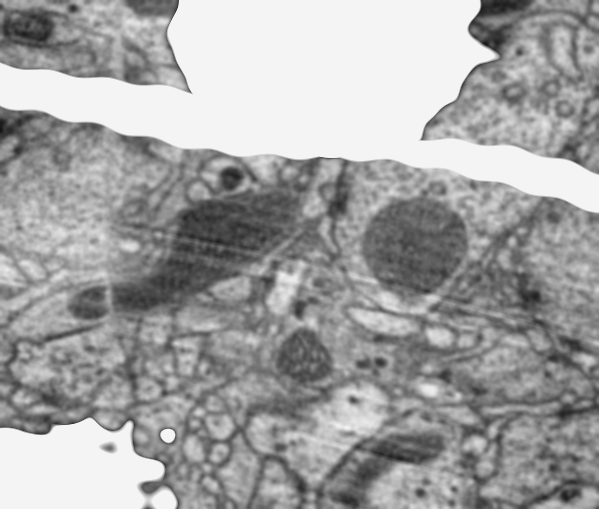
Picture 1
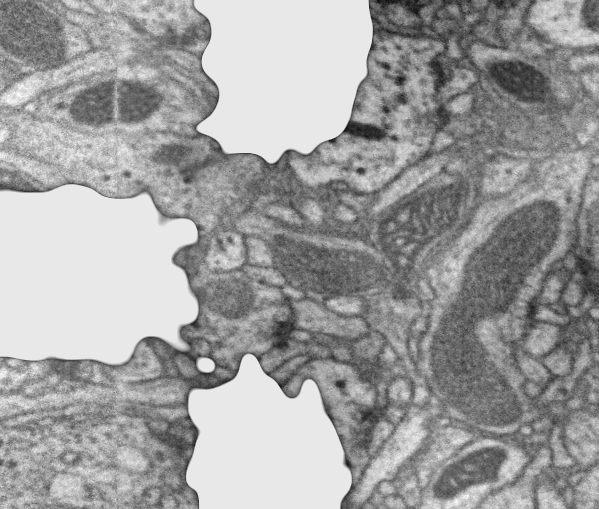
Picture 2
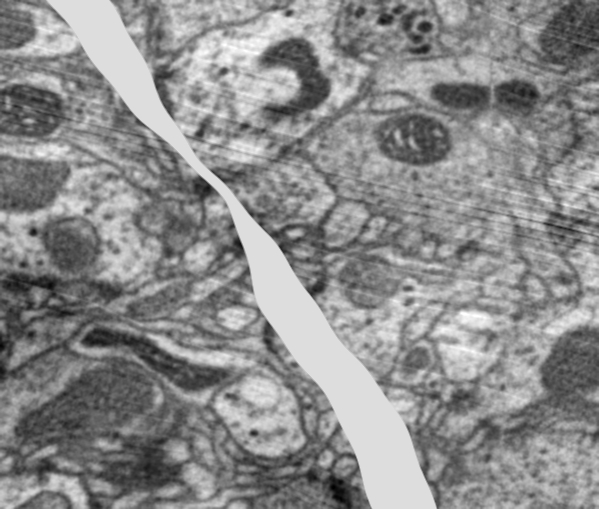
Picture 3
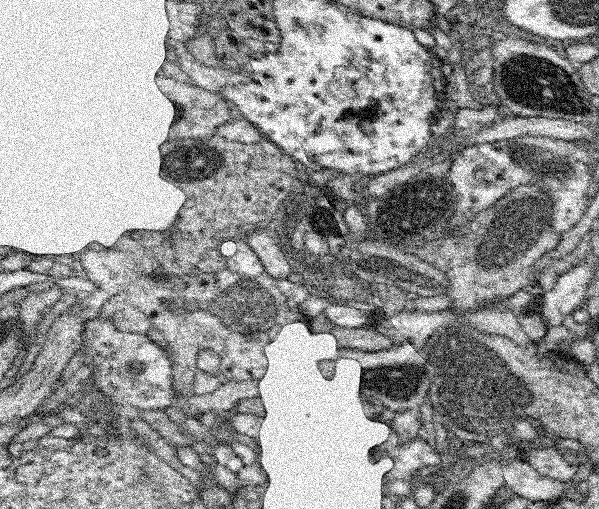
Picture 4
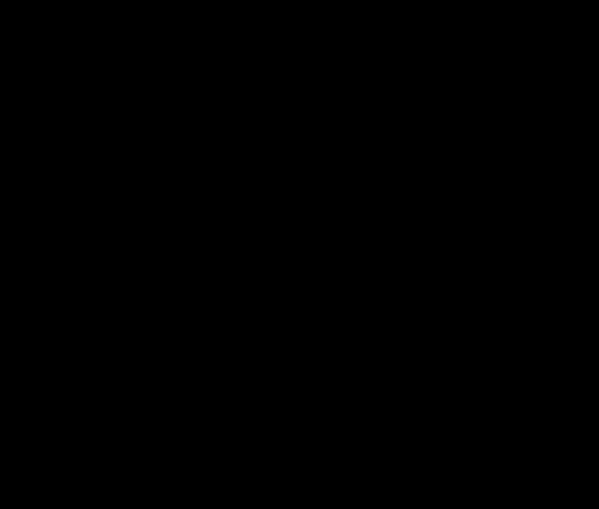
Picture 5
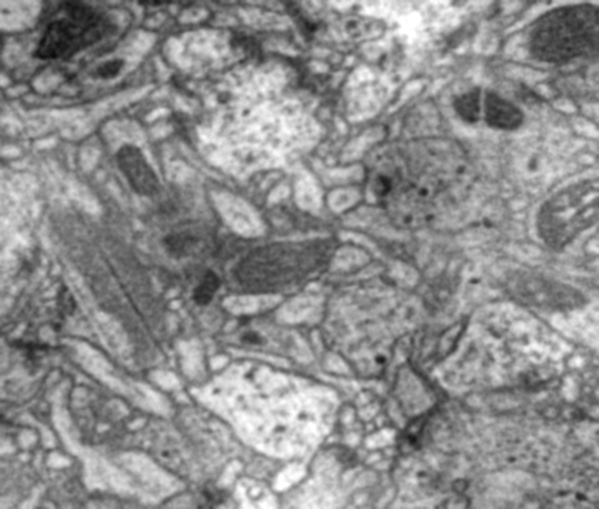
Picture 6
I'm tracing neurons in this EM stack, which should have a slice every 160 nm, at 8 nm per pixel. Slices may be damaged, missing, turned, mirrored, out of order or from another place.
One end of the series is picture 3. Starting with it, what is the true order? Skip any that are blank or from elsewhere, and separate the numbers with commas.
3, 4, 2, 6, 1

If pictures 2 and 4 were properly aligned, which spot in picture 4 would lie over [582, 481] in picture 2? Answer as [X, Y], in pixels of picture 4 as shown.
[574, 468]

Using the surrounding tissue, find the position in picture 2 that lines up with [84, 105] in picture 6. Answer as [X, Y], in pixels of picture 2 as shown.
[514, 105]

